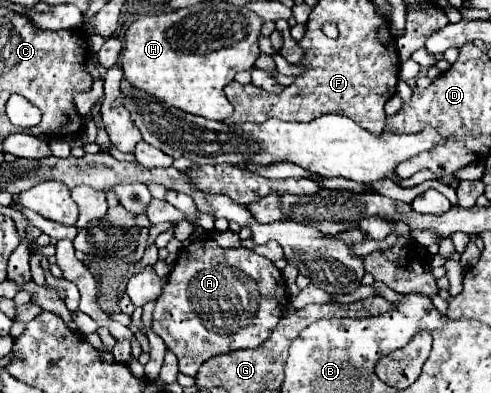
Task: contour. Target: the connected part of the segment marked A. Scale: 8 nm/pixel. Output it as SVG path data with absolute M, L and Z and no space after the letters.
M212 238L192 240L178 254L168 284L156 300L152 330L176 354L180 372L194 376L216 354L260 346L276 328L286 302L282 272L268 258L242 248L224 250Z

